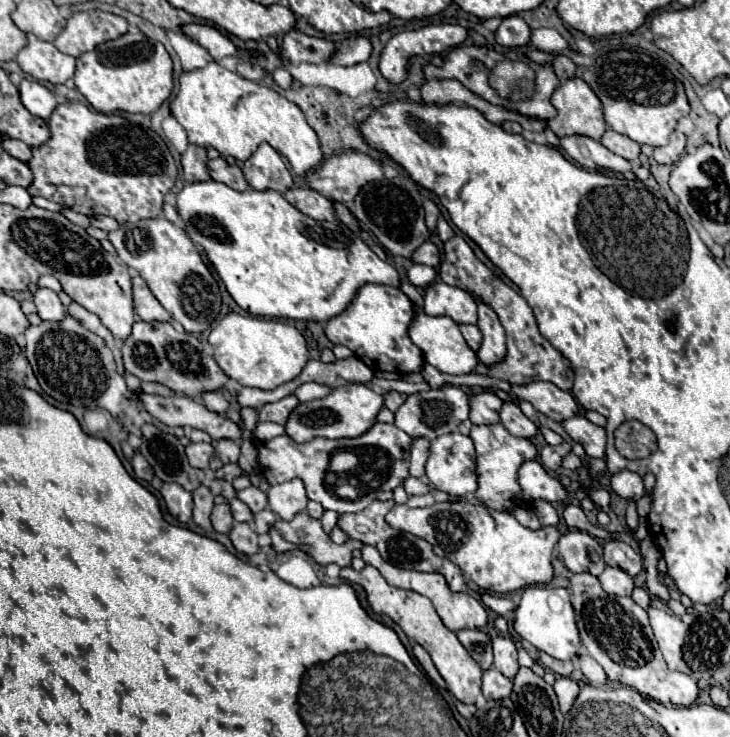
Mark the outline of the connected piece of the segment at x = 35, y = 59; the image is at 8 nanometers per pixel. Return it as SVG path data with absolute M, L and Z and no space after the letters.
M27 35L29 43L17 53L17 63L33 79L49 81L53 85L65 83L75 73L77 59L61 53L53 43L41 41L35 35Z

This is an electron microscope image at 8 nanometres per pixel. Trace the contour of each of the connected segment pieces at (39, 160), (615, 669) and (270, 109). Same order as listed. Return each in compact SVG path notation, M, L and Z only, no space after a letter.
M67 101L55 107L47 119L51 139L39 147L33 147L33 157L27 161L33 171L33 181L27 187L31 197L41 195L63 207L69 207L87 217L109 215L123 223L137 223L141 219L159 217L165 193L175 185L177 165L165 145L165 141L151 129L127 121L121 115L105 115L89 109L79 101Z
M571 575L569 579L571 605L575 609L577 629L581 635L581 643L587 653L605 669L611 681L627 685L639 691L643 697L655 699L663 705L691 705L699 697L697 683L679 671L669 671L657 641L653 639L651 625L645 609L641 609L629 597L617 597L603 591L601 583L593 575Z
M209 61L203 69L181 75L179 93L171 103L171 113L185 127L189 143L199 147L211 145L223 157L231 155L233 159L245 161L261 143L269 143L287 159L293 175L305 175L323 161L317 133L295 103L269 87L227 71L215 61Z

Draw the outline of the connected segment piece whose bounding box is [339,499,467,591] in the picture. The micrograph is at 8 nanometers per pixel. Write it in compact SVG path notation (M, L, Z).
M373 501L367 509L359 511L359 513L345 513L339 517L339 527L351 537L351 539L357 539L365 545L373 545L379 549L381 557L387 561L387 563L393 563L397 567L403 567L403 569L415 569L415 571L435 571L435 573L441 573L445 579L447 579L447 585L453 589L453 591L467 591L467 579L465 579L465 573L455 565L451 563L449 559L445 557L437 557L433 553L433 549L429 547L429 543L425 543L423 539L415 537L415 535L409 535L409 533L403 533L403 531L397 531L397 529L391 529L387 523L385 523L385 515L395 507L395 501Z

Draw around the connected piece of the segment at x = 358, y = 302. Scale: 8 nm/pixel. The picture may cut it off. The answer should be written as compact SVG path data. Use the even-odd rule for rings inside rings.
M363 285L349 307L325 323L325 335L333 345L349 347L373 371L389 371L399 375L419 373L423 367L423 353L413 345L407 327L413 319L413 303L397 287Z

